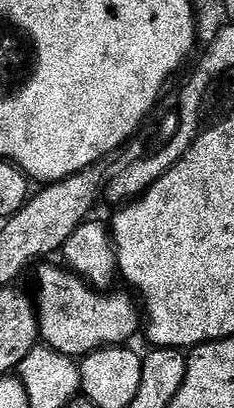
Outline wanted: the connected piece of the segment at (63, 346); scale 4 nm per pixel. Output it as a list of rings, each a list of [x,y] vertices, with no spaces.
[[[41,264],[36,267],[36,270],[38,269],[37,298],[35,297],[37,325],[45,346],[61,354],[84,356],[91,353],[92,350],[101,349],[103,346],[119,346],[128,343],[130,341],[128,338],[135,337],[140,326],[142,329],[142,311],[139,309],[138,303],[136,301],[133,303],[127,295],[102,292],[60,265],[58,265],[59,267],[45,265],[49,264]]]

